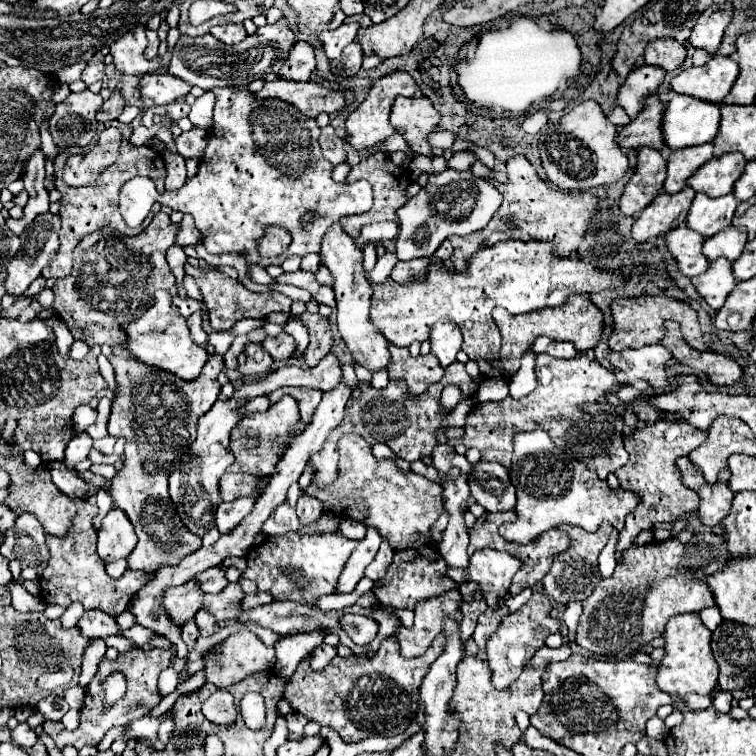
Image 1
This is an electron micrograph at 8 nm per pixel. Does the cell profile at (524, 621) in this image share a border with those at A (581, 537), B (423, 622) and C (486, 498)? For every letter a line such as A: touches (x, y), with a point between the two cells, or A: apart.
A: touches (550, 597)
B: apart
C: apart

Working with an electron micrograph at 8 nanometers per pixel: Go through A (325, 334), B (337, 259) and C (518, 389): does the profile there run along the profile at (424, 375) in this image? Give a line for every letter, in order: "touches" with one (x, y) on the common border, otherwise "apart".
A: apart
B: touches (389, 355)
C: apart

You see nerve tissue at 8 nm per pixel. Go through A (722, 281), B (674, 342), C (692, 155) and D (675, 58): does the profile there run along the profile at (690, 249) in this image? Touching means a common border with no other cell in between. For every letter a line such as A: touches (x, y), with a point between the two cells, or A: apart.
A: touches (702, 272)
B: apart
C: apart
D: apart

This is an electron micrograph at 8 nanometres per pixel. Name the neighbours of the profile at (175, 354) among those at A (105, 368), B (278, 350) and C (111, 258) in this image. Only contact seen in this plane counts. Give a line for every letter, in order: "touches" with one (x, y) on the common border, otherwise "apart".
A: apart
B: apart
C: touches (141, 313)

